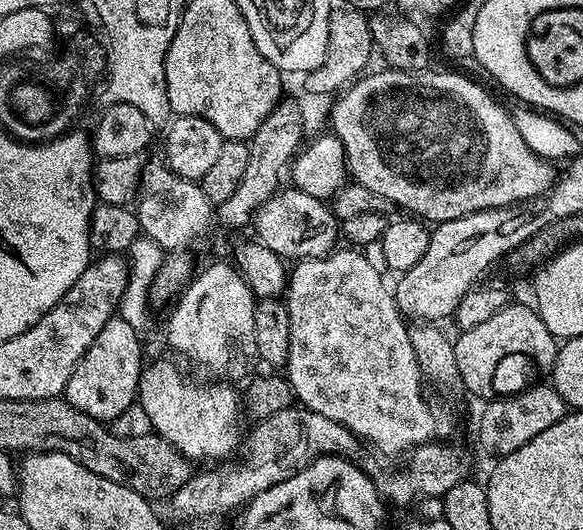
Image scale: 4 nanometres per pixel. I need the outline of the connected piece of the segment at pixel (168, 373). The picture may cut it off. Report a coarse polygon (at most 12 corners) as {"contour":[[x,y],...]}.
{"contour":[[145,364],[138,405],[180,454],[233,456],[242,397]]}

